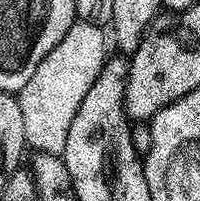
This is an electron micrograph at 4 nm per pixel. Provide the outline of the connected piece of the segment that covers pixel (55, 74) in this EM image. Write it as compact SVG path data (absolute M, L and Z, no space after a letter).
M75 21L60 41L60 45L56 45L56 49L52 49L52 53L48 53L48 57L44 57L40 65L36 65L36 73L28 77L28 85L24 85L22 90L17 92L16 98L24 113L24 137L27 148L35 147L33 149L35 152L44 155L61 156L64 144L68 142L68 128L72 126L72 117L76 117L76 109L80 109L80 101L84 101L88 89L92 89L100 69L106 64L108 58L108 52L106 52L108 35L107 32L105 35L102 31L105 30L97 23Z

